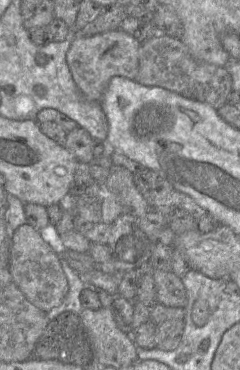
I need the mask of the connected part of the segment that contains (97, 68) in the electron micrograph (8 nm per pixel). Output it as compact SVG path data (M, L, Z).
M121 29L90 37L75 37L66 55L67 65L78 89L91 101L101 100L111 78L122 76L135 79L139 69L141 42Z

